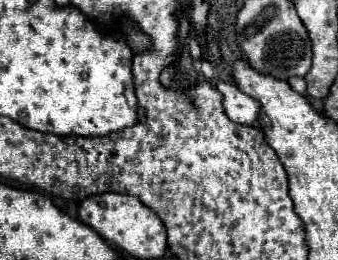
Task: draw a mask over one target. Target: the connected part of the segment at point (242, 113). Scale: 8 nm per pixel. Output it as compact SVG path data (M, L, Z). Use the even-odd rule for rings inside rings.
M218 82L216 88L222 94L224 110L232 122L236 122L236 124L254 124L256 122L258 112L260 112L258 100L240 92L238 86L230 84L230 82Z

